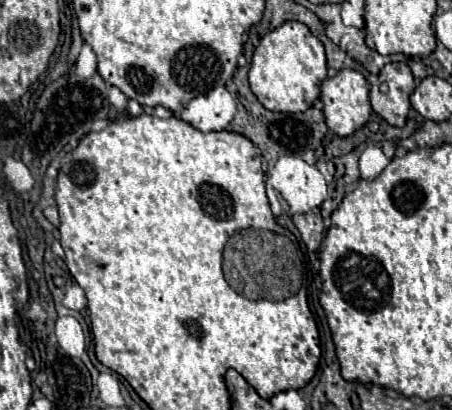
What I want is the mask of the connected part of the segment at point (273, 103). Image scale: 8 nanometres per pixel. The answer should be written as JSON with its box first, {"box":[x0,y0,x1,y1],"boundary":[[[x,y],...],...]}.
{"box":[248,20,326,114],"boundary":[[[296,20],[284,22],[260,40],[252,56],[248,80],[252,92],[266,110],[284,114],[304,112],[320,96],[320,84],[326,80],[324,46],[306,24]]]}

